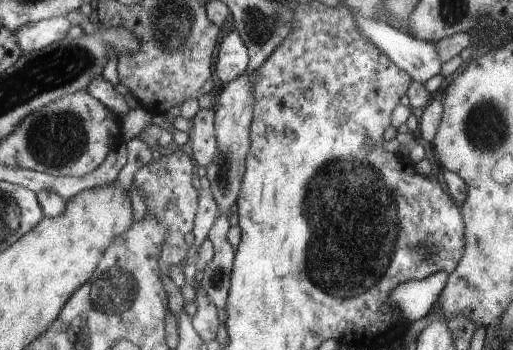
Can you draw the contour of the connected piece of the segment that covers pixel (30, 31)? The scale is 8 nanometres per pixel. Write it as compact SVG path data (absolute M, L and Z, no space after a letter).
M65 16L28 22L16 30L18 43L25 53L38 51L54 42L63 40L71 30L71 22Z

